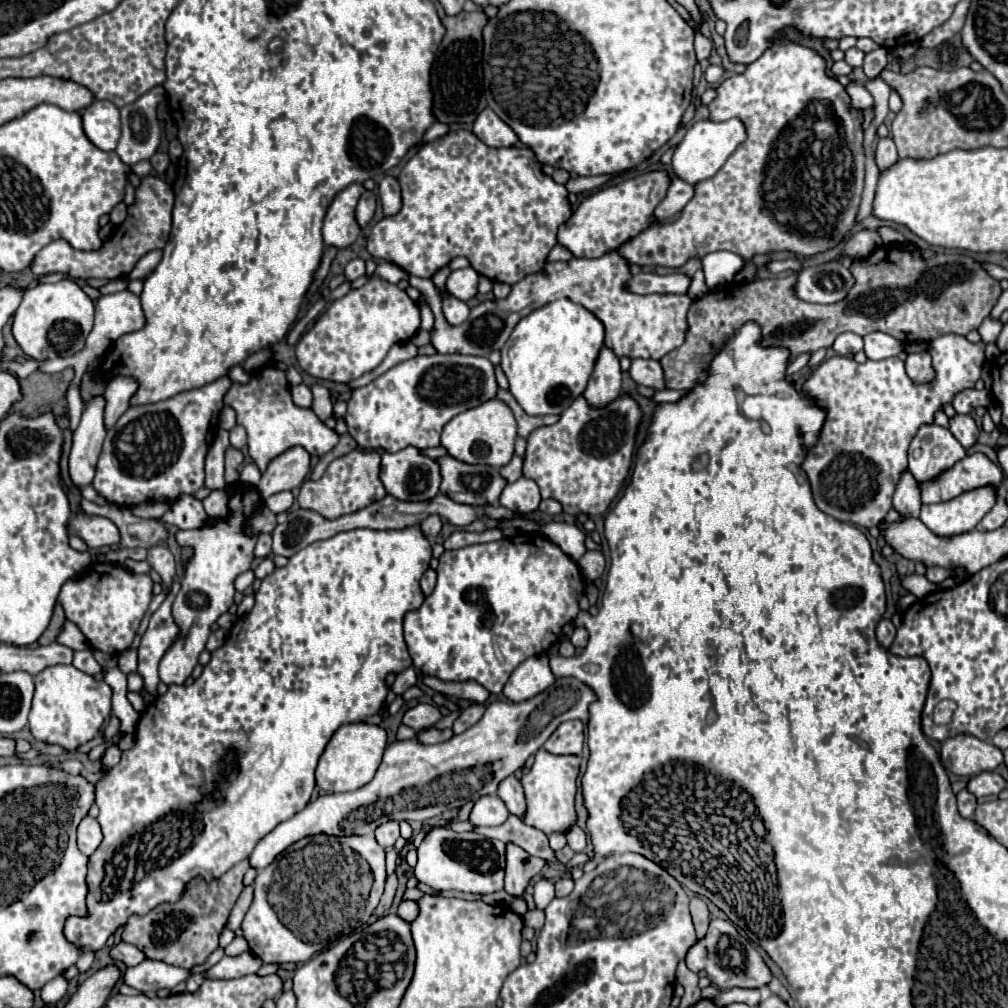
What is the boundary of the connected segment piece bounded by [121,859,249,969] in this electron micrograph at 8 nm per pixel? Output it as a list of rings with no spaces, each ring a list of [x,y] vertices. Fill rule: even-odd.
[[[249,859],[233,865],[225,875],[205,881],[203,877],[193,877],[185,893],[175,903],[161,903],[147,913],[147,917],[131,915],[123,925],[121,939],[135,945],[145,953],[147,959],[157,959],[175,967],[189,969],[197,963],[203,963],[209,953],[219,947],[219,933],[223,931],[229,913],[243,891],[243,875],[249,867]]]

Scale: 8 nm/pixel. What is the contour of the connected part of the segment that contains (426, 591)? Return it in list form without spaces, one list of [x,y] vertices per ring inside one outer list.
[[[427,569],[423,579],[421,579],[421,591],[425,597],[429,597],[433,593],[433,587],[435,587],[435,581],[437,581],[437,575],[433,569]]]

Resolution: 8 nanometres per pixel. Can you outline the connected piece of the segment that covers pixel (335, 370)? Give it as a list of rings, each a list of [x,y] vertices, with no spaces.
[[[371,279],[363,287],[351,289],[345,297],[333,301],[313,329],[299,339],[295,355],[305,373],[317,379],[349,383],[351,379],[373,371],[395,343],[411,339],[417,329],[419,303],[397,285],[383,279]]]

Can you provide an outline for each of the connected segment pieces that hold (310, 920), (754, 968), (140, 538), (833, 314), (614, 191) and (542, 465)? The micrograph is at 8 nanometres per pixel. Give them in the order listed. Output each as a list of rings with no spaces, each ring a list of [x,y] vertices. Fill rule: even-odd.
[[[325,833],[309,835],[309,837],[293,843],[291,847],[287,847],[279,857],[275,857],[275,861],[273,861],[269,867],[265,867],[265,869],[261,869],[261,871],[257,873],[257,877],[255,877],[255,899],[253,899],[249,911],[247,911],[245,919],[243,919],[243,925],[241,925],[243,937],[249,941],[251,951],[253,951],[257,957],[261,957],[265,963],[279,963],[279,965],[281,965],[281,963],[305,963],[305,961],[309,961],[315,953],[327,949],[327,947],[333,943],[333,939],[343,931],[345,925],[355,927],[355,929],[363,927],[363,925],[367,923],[369,915],[373,913],[373,909],[375,909],[377,903],[379,903],[379,897],[381,897],[381,893],[383,893],[383,885],[385,885],[385,851],[383,851],[383,847],[375,841],[373,835],[351,835],[351,837],[333,837],[333,835],[325,835]]]
[[[711,919],[709,931],[705,935],[705,945],[709,951],[707,957],[707,977],[713,985],[719,989],[733,989],[733,987],[761,987],[771,981],[771,971],[763,963],[761,953],[749,943],[747,937],[743,937],[737,927],[731,921],[723,919]]]
[[[85,499],[81,501],[81,507],[89,517],[95,517],[95,515],[107,517],[119,527],[119,531],[121,531],[119,547],[145,547],[145,549],[149,549],[167,537],[167,529],[163,525],[159,525],[153,519],[139,519],[139,517],[131,515],[131,511],[127,507],[121,507],[115,503],[101,507],[101,505],[95,505]]]
[[[883,245],[863,259],[853,259],[849,271],[855,279],[853,287],[843,301],[831,305],[795,299],[795,295],[791,295],[795,273],[785,279],[741,283],[695,299],[687,315],[687,343],[661,359],[667,389],[693,389],[703,383],[713,357],[721,353],[727,341],[733,339],[735,331],[745,323],[757,323],[761,327],[763,347],[785,347],[793,359],[801,353],[831,347],[835,337],[843,331],[861,337],[871,331],[883,331],[903,343],[931,343],[949,333],[967,335],[989,317],[1001,295],[999,281],[983,269],[981,261],[961,251],[953,251],[953,255],[935,253],[933,257],[923,257],[917,245],[913,245],[913,249]]]
[[[657,169],[591,193],[577,207],[573,217],[563,227],[559,227],[559,243],[565,245],[575,257],[587,259],[603,257],[605,253],[619,249],[625,241],[637,237],[641,231],[645,231],[657,221],[655,207],[665,199],[669,185],[669,173],[665,169]]]
[[[581,395],[561,413],[557,423],[529,433],[523,475],[539,485],[541,499],[557,499],[565,513],[601,515],[629,475],[641,419],[643,411],[631,395],[619,395],[605,407],[591,407]]]

